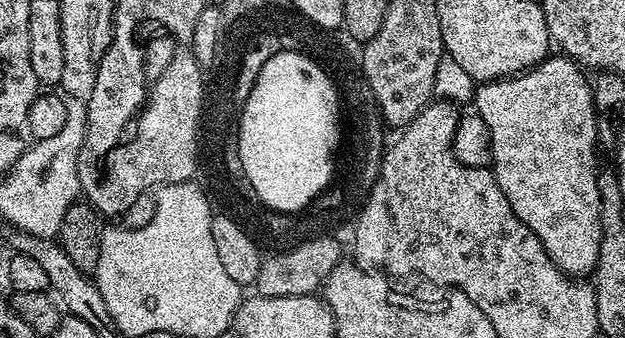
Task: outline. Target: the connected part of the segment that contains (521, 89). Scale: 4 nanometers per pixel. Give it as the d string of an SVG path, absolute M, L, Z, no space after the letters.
M548 57L537 66L532 67L530 71L522 72L505 79L493 79L483 81L474 88L473 106L474 110L485 121L485 125L489 125L489 137L493 137L493 157L491 162L495 173L497 185L501 185L501 193L505 193L505 197L509 201L509 205L513 205L513 211L517 213L517 217L521 217L521 221L525 221L525 225L529 225L529 229L533 229L533 233L541 241L541 245L545 249L545 253L549 253L552 259L565 274L572 277L587 277L595 270L595 262L599 256L601 249L601 193L599 192L599 172L600 168L595 167L595 151L597 152L597 140L599 138L599 125L597 122L597 112L595 110L595 102L593 101L593 93L591 92L592 80L586 79L584 68L580 66L576 60L570 57Z

